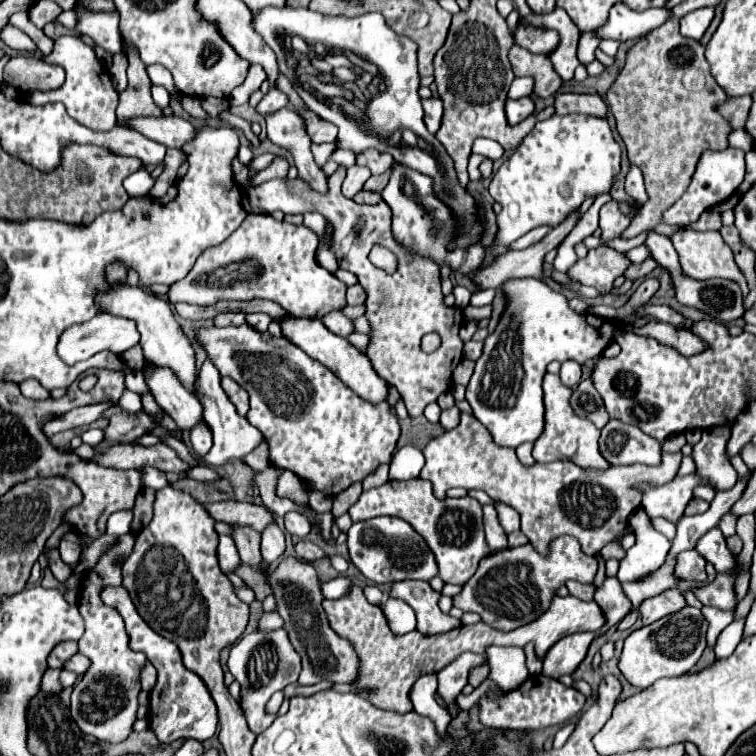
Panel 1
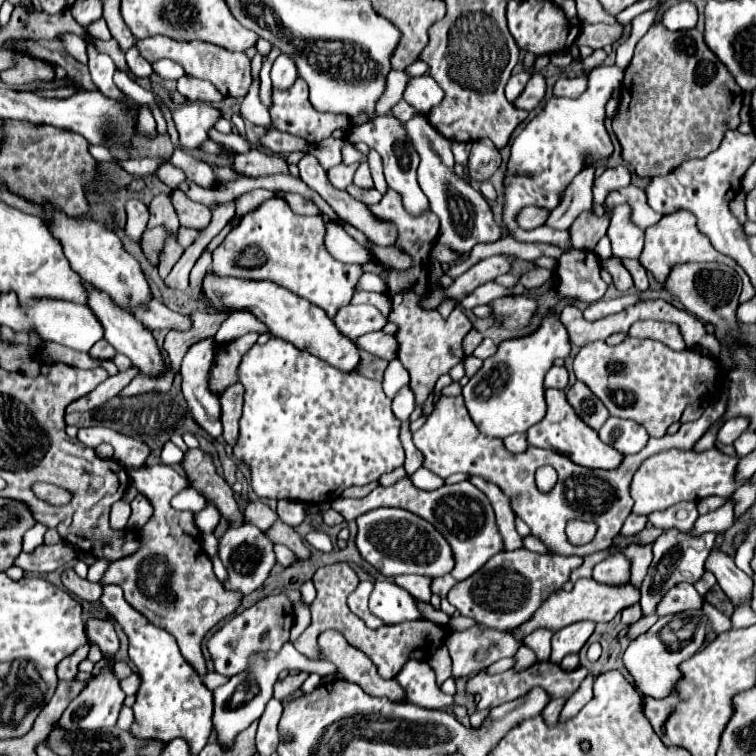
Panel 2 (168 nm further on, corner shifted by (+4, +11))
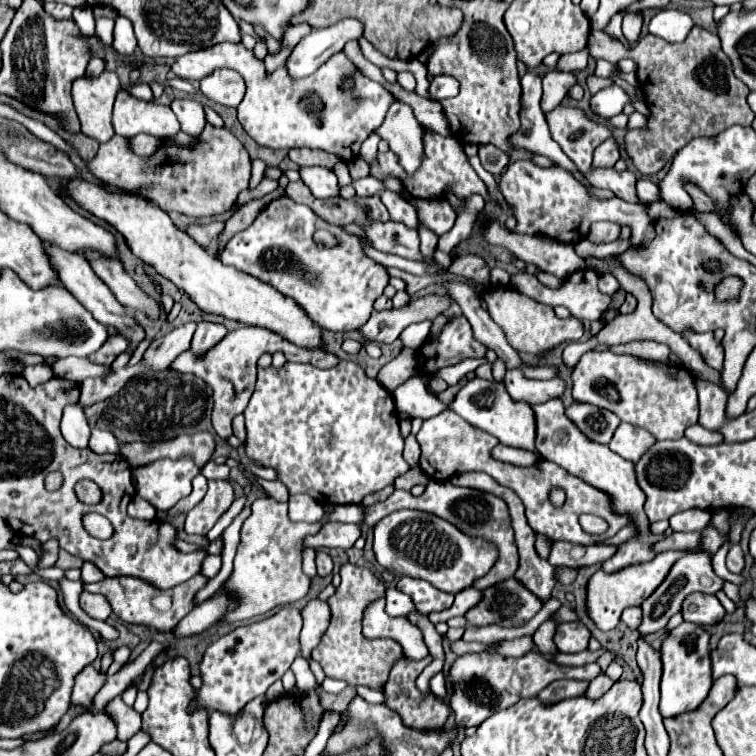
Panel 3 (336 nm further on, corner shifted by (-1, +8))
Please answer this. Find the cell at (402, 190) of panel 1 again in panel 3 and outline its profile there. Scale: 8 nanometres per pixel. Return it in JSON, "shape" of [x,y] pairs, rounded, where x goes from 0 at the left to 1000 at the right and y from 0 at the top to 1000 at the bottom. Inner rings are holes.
{"shape":[[[532,135],[516,138],[508,164],[497,172],[505,185],[516,190],[516,198],[526,204],[532,222],[545,230],[556,220],[558,209],[558,167],[550,159],[545,143]]]}

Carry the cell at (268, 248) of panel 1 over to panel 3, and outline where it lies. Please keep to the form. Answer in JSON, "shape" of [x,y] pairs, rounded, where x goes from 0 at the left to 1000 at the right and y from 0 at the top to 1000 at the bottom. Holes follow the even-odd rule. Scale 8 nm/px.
{"shape":[[[381,259],[357,267],[325,304],[315,307],[299,323],[291,344],[362,378],[397,402],[418,429],[442,439],[463,439],[481,431],[495,413],[497,394],[505,392],[516,370],[511,352],[481,336],[474,312],[426,291],[410,272],[394,270]],[[418,304],[442,307],[452,323],[434,328],[418,320]]]}

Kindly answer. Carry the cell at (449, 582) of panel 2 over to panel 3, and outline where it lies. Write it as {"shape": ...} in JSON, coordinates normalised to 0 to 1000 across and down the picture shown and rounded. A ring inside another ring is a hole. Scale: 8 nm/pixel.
{"shape":[[[532,762],[526,767],[524,778],[532,780],[534,786],[540,786],[545,791],[550,807],[558,810],[558,812],[590,807],[601,796],[598,786],[587,786],[587,783],[571,778],[566,770],[556,767],[556,765],[537,765],[537,762]]]}

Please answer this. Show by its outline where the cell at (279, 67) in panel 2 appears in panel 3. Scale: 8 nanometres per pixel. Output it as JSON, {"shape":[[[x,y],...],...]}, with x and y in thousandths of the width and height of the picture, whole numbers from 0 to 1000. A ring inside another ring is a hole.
{"shape":[[[455,24],[434,37],[413,40],[399,50],[381,77],[381,95],[386,103],[402,103],[415,98],[434,74],[450,69],[460,53],[474,53],[481,45],[476,26]]]}

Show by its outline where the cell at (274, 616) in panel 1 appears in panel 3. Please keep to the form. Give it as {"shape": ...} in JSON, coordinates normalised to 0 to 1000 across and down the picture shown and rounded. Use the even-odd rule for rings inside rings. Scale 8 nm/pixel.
{"shape":[[[376,802],[362,815],[333,823],[328,828],[315,828],[288,849],[278,852],[265,876],[267,907],[259,913],[249,942],[270,937],[275,942],[294,942],[299,947],[317,944],[323,931],[328,931],[328,926],[336,926],[339,921],[349,921],[352,913],[373,897],[373,892],[397,865],[397,833],[397,810],[389,802]]]}

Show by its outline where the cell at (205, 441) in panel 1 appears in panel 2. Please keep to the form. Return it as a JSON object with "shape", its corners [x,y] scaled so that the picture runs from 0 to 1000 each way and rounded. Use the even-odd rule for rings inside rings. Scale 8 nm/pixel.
{"shape":[[[269,448],[253,456],[239,480],[239,499],[242,499],[242,522],[253,554],[282,581],[287,581],[295,567],[290,554],[292,546],[290,525],[284,525],[284,520],[279,520],[279,509],[274,509],[282,475],[279,456],[282,456],[279,448]]]}

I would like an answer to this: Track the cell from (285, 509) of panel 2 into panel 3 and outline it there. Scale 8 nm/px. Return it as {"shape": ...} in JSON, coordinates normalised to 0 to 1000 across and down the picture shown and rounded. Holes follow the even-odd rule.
{"shape":[[[384,656],[384,688],[389,690],[423,690],[429,685],[426,667],[413,661],[413,656]]]}

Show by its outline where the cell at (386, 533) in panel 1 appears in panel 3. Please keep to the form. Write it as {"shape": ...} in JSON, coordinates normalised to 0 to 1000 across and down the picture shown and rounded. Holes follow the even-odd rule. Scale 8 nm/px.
{"shape":[[[526,675],[505,685],[495,696],[497,741],[526,762],[545,762],[569,770],[574,778],[606,786],[622,778],[627,767],[646,759],[656,743],[656,722],[646,714],[630,714],[601,693],[582,688],[582,683],[556,675]]]}

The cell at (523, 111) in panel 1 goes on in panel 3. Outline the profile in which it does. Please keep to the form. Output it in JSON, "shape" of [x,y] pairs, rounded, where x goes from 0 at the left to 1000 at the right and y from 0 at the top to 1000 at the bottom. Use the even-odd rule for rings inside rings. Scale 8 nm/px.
{"shape":[[[730,93],[717,103],[717,111],[720,111],[720,124],[717,124],[714,140],[720,148],[728,148],[730,143],[735,143],[746,132],[754,114],[762,111],[762,98]]]}

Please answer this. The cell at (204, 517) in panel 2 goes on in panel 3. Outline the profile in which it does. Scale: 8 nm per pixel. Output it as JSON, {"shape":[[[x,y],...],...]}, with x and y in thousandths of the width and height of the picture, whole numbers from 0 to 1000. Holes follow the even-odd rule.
{"shape":[[[275,635],[272,656],[246,683],[243,693],[246,706],[265,706],[265,709],[275,706],[278,698],[304,672],[307,664],[310,664],[310,646],[304,635]]]}

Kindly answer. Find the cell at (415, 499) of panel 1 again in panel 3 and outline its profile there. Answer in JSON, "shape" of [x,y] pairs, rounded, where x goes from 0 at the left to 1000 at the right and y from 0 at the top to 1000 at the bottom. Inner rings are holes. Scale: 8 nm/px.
{"shape":[[[569,635],[561,653],[558,656],[545,656],[542,651],[534,648],[521,648],[521,653],[500,667],[484,669],[484,685],[481,690],[487,696],[495,696],[500,688],[505,688],[508,683],[513,683],[516,677],[524,675],[534,675],[534,672],[545,672],[545,675],[561,675],[561,677],[571,677],[593,690],[598,690],[601,696],[606,696],[611,704],[619,704],[622,709],[638,709],[648,717],[653,717],[659,722],[659,743],[653,746],[653,751],[635,767],[630,767],[627,778],[640,780],[648,778],[648,772],[661,772],[672,765],[677,765],[685,754],[685,725],[680,717],[680,701],[677,701],[677,688],[675,688],[675,677],[672,669],[664,659],[648,653],[648,651],[635,651],[630,646],[606,646],[595,638],[574,638]]]}

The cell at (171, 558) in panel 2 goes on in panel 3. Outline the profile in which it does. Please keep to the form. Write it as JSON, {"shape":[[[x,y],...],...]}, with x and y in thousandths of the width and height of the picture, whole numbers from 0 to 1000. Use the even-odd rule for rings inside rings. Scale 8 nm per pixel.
{"shape":[[[259,759],[254,767],[235,772],[225,780],[209,780],[198,772],[193,772],[190,767],[180,767],[172,762],[159,762],[159,765],[138,765],[127,772],[111,772],[111,780],[122,783],[122,786],[135,786],[146,804],[148,812],[153,812],[159,820],[164,823],[177,823],[177,825],[193,825],[201,828],[212,836],[228,836],[228,831],[257,804],[254,788],[270,778],[275,770],[275,765],[270,765],[267,759]]]}

